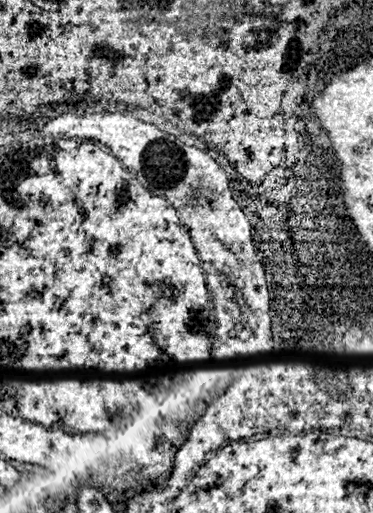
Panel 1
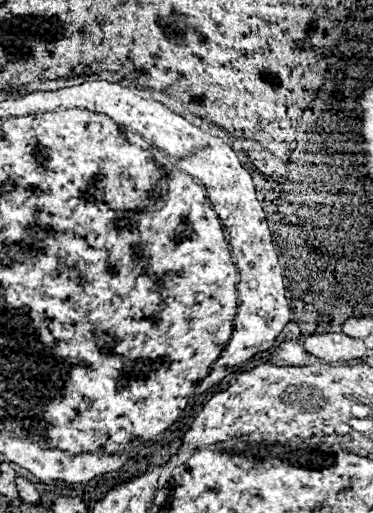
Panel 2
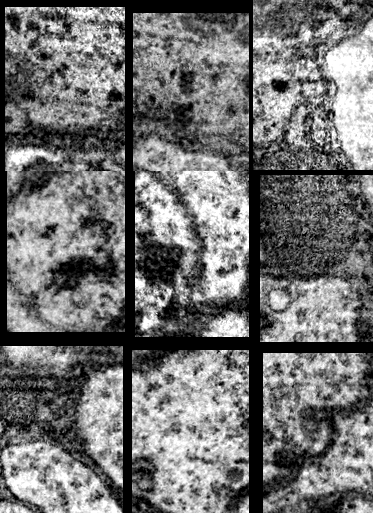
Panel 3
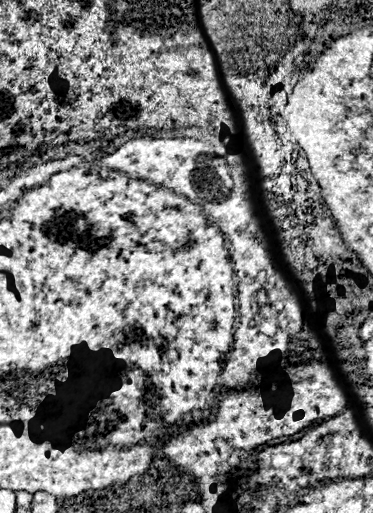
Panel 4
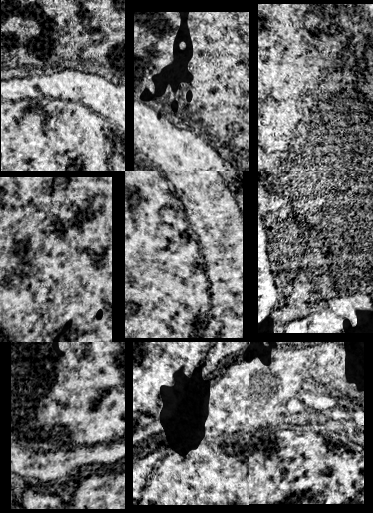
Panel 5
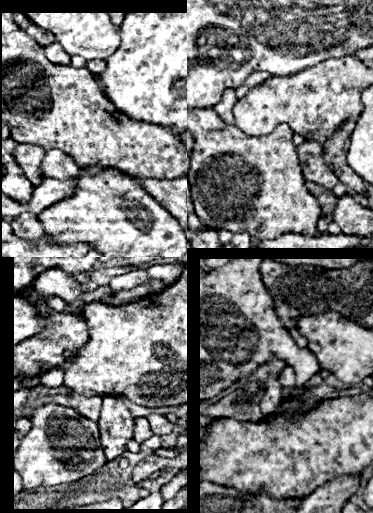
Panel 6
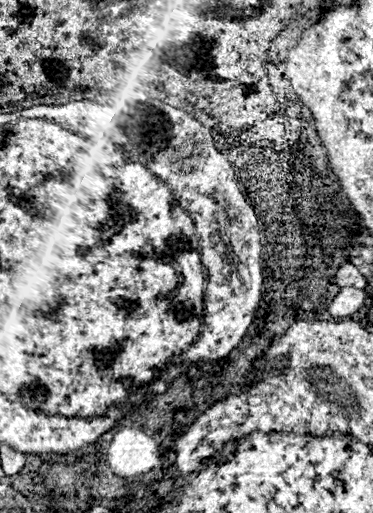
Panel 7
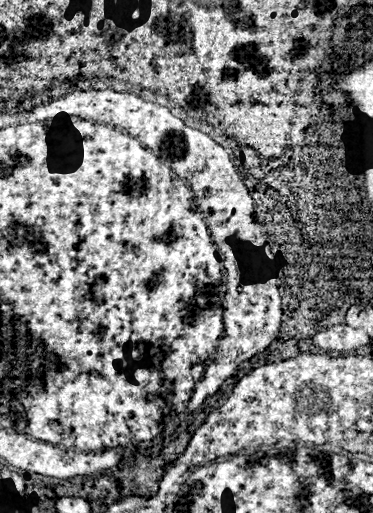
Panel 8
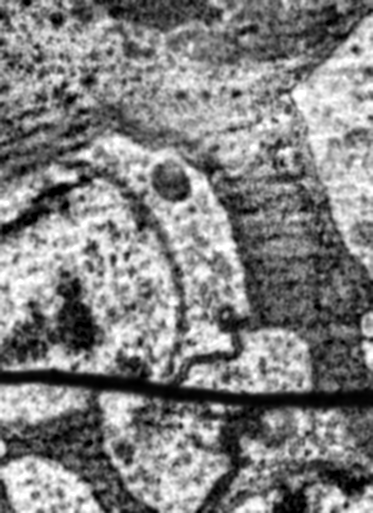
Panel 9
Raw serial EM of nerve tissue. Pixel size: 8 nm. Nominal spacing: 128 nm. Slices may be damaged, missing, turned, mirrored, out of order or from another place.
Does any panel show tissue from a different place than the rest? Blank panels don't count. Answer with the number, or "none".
6

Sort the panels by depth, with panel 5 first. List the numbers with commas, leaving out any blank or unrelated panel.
5, 2, 8, 1, 7, 4, 9, 3

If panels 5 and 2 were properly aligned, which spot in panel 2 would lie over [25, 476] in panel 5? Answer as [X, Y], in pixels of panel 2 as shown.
[47, 479]

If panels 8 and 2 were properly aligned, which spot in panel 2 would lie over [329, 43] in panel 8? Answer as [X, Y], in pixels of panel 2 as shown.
[321, 56]

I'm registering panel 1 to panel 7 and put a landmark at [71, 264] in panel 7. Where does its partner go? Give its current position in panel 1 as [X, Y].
[78, 312]

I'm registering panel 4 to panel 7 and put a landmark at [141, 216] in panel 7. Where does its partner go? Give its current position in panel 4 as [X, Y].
[193, 250]

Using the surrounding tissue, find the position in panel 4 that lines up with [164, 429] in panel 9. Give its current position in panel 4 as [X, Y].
[208, 470]

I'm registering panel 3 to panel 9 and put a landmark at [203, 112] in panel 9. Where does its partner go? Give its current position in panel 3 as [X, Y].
[243, 97]

